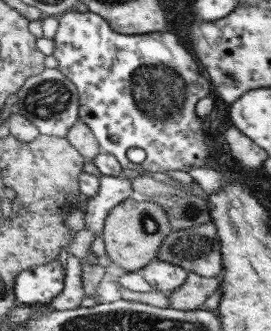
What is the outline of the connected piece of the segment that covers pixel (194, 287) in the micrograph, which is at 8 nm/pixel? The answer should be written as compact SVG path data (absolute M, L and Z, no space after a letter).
M188 272L185 281L169 293L169 306L175 310L197 310L203 302L217 290L219 278L201 277Z

